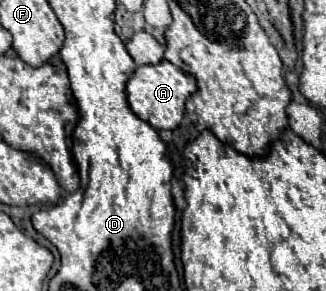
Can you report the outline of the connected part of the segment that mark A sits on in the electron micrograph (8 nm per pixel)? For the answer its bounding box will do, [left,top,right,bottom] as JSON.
[127,61,195,129]

